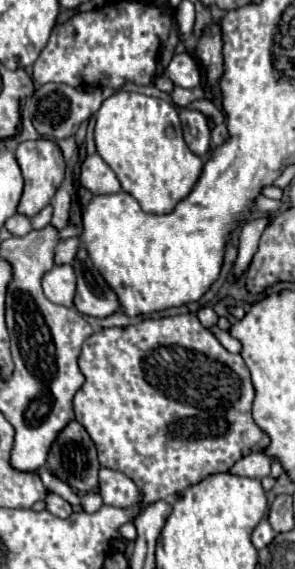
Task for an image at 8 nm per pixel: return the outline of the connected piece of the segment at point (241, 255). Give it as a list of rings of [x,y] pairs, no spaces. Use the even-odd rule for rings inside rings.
[[[266,217],[262,219],[250,219],[244,223],[242,227],[242,233],[240,233],[240,245],[238,245],[238,259],[234,263],[234,269],[236,269],[236,275],[242,275],[244,269],[250,265],[256,249],[258,249],[258,241],[260,241],[260,235],[262,231],[266,229],[270,221]]]

